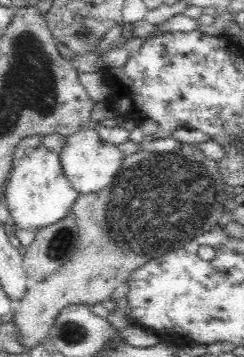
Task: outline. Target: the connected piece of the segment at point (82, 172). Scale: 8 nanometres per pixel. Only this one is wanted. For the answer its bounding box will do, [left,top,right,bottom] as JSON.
[60,125,125,195]

